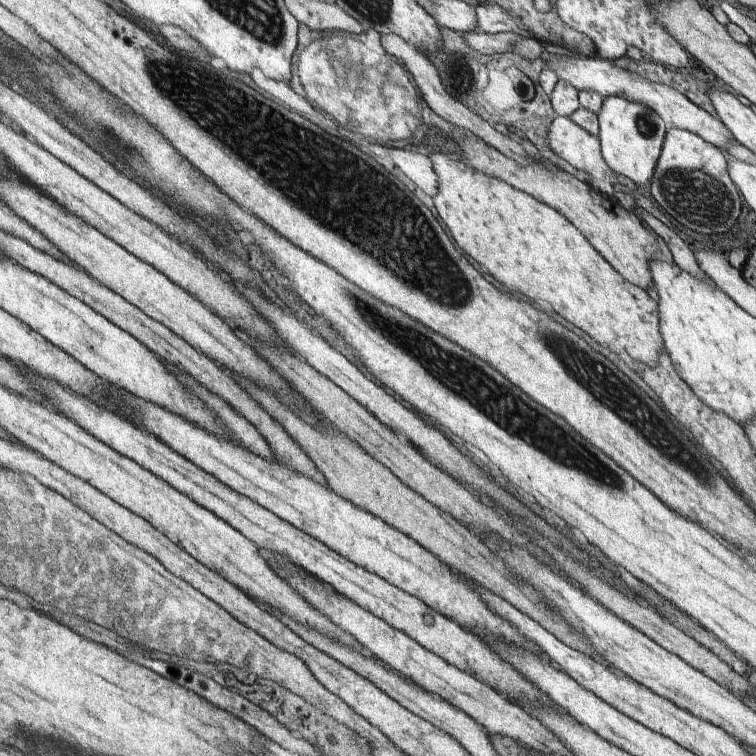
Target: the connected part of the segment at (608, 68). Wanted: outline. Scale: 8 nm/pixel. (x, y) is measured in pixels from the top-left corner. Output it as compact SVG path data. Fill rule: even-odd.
M550 54L548 62L546 62L546 69L556 72L558 80L568 82L577 91L596 92L604 99L608 96L624 96L630 102L638 102L638 104L650 108L652 112L656 112L668 126L692 132L720 150L726 148L730 144L730 140L733 140L730 130L722 124L719 118L711 116L706 110L690 102L678 90L661 83L650 82L636 73L626 72L626 70L618 68L613 61L600 59L597 56L593 58L570 58L570 56Z

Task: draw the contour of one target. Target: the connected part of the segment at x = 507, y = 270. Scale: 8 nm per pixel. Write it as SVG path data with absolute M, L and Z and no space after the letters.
M442 152L430 155L438 174L438 194L434 196L436 210L446 222L454 242L484 266L500 284L514 292L522 292L534 302L548 302L570 324L580 328L602 347L647 366L656 366L660 354L665 352L659 330L658 304L642 288L627 282L584 238L560 211L553 210L536 198L517 190L501 179L483 174L468 166L460 158Z

